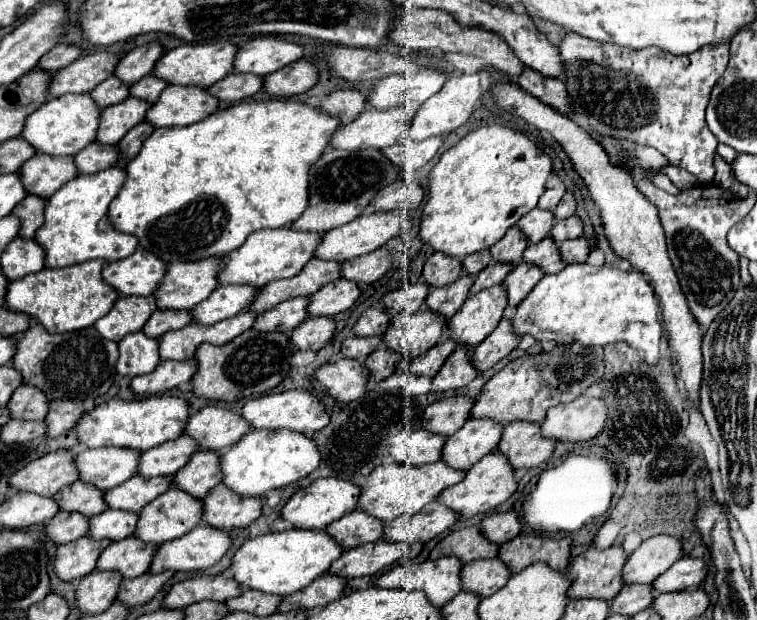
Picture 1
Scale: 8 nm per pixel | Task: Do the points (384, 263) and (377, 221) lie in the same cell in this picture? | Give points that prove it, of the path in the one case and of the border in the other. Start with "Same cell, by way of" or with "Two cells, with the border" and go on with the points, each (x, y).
Two cells, with the border (341, 263), (347, 262), (352, 258), (357, 258), (358, 256), (363, 256), (364, 254), (369, 254), (370, 252), (375, 252), (376, 250), (378, 250)

